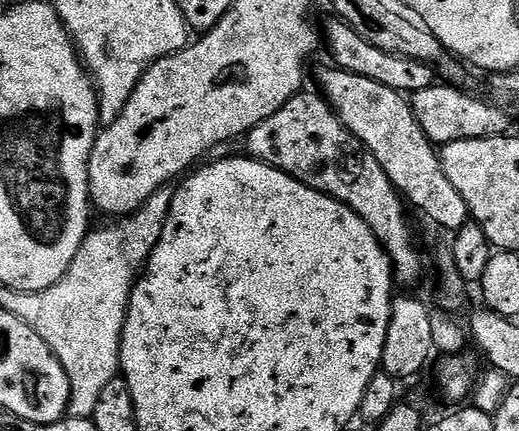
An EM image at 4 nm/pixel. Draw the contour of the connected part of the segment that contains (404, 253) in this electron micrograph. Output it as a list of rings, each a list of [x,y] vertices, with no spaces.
[[[320,94],[296,95],[267,121],[255,125],[244,136],[248,158],[260,159],[275,169],[295,177],[303,185],[338,199],[355,212],[371,229],[393,264],[396,282],[413,283],[421,275],[421,255],[413,244],[413,231],[405,216],[406,204],[393,182],[383,173],[383,165],[366,151],[360,141],[339,121]]]

